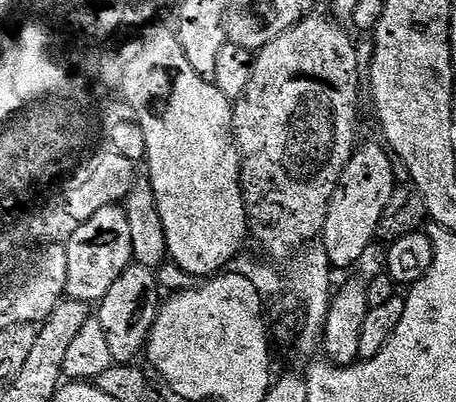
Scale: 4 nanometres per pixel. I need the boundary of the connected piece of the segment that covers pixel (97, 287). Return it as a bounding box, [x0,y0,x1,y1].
[65,206,134,302]

